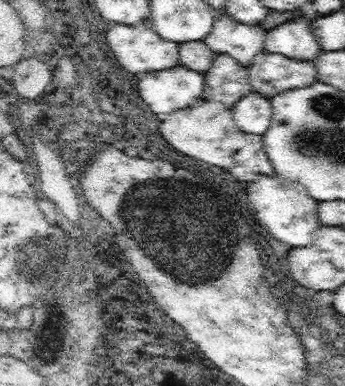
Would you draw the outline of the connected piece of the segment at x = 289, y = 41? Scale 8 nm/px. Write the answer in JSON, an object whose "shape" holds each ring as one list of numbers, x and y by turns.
{"shape":[[296,18,272,28,266,33,264,50,278,52,294,60,313,62,324,50,312,31,312,19]]}

